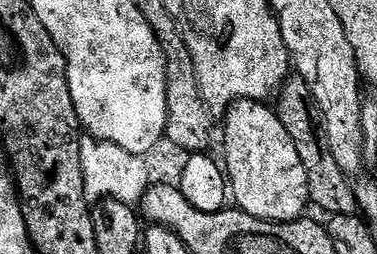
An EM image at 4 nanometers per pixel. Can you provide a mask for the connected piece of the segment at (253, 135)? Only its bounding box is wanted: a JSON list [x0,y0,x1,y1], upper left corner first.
[224,99,311,223]

